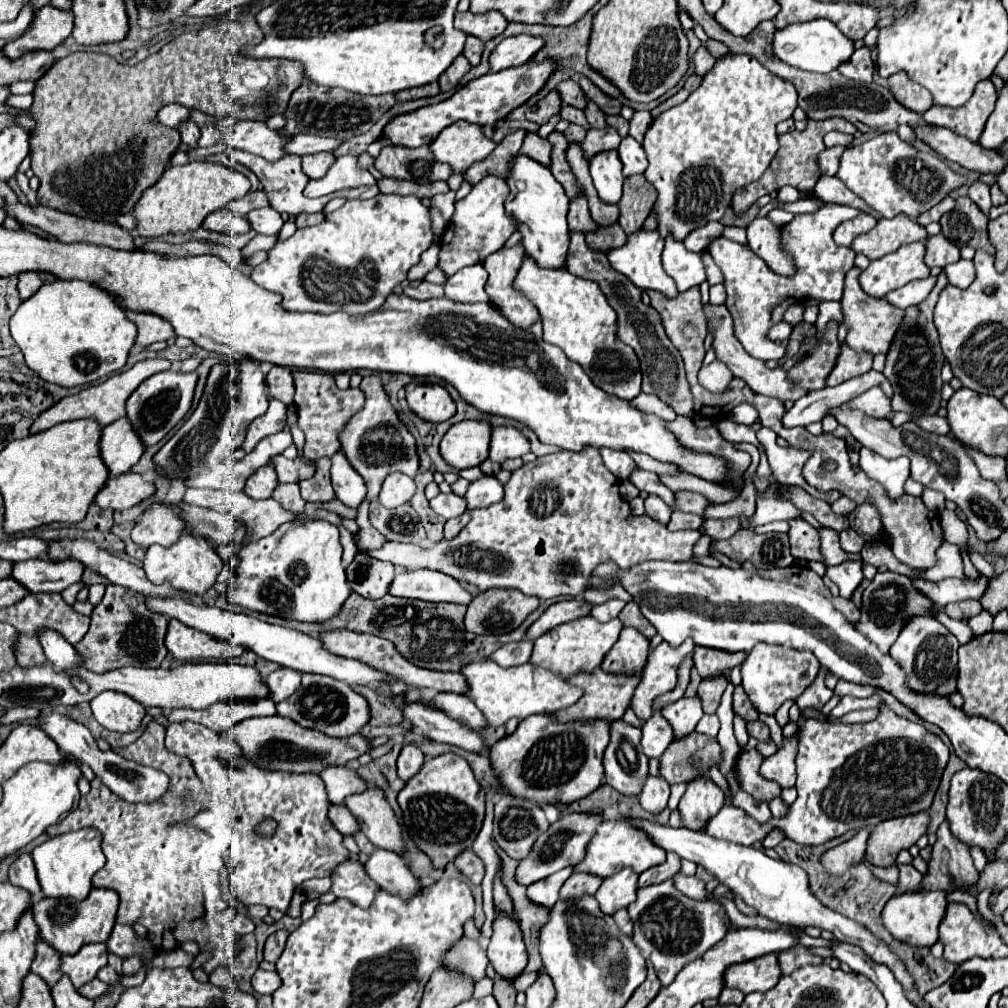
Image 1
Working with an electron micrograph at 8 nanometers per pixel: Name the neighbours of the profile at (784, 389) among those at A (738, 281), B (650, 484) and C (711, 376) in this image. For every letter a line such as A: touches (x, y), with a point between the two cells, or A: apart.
A: touches (737, 338)
B: apart
C: touches (726, 366)

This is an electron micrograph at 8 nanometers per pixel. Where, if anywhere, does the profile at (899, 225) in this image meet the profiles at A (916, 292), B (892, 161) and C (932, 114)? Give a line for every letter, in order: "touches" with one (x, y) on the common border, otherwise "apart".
A: apart
B: touches (899, 213)
C: apart

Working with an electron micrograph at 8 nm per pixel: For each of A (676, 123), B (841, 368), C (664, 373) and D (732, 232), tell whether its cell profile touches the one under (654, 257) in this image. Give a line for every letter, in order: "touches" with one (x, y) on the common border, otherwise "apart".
A: touches (660, 233)
B: apart
C: touches (622, 273)
D: apart

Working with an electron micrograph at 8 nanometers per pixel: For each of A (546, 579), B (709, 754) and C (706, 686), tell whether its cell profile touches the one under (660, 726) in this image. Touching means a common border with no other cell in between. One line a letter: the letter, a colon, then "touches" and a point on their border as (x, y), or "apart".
A: apart
B: touches (667, 747)
C: apart

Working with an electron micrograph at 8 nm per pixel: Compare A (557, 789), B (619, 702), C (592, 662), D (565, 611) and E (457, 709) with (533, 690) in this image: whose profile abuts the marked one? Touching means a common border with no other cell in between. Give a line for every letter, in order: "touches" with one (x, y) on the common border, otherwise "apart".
A: touches (535, 714)
B: touches (575, 701)
C: touches (549, 670)
D: apart
E: touches (477, 708)

